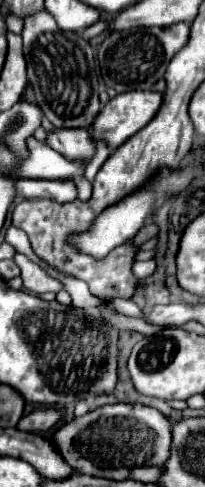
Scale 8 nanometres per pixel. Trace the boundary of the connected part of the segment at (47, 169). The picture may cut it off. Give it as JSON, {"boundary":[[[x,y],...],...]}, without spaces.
{"boundary":[[[34,137],[28,139],[30,157],[20,161],[16,167],[16,177],[34,177],[34,179],[66,179],[66,177],[82,177],[84,165],[78,161],[68,161],[52,147],[42,145]]]}

